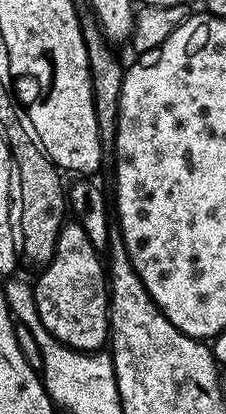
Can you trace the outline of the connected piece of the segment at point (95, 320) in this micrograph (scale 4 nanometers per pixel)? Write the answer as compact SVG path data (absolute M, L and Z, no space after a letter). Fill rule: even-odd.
M76 223L62 224L59 239L55 243L55 255L49 264L40 270L41 278L32 286L35 306L38 307L39 318L47 331L66 348L85 353L104 350L111 337L107 269L102 258L100 261L97 257L100 257L99 250L91 243L91 239L87 239L87 231L83 231L83 227L79 227Z

